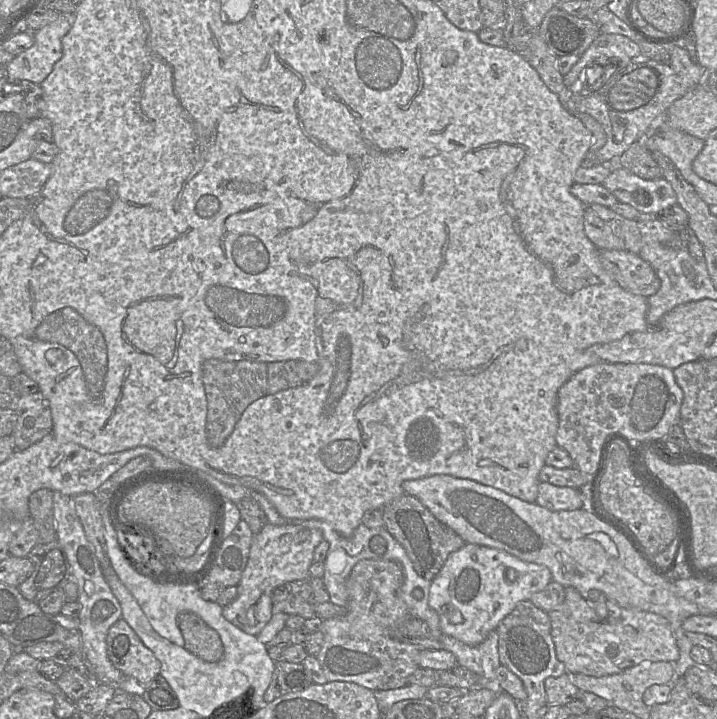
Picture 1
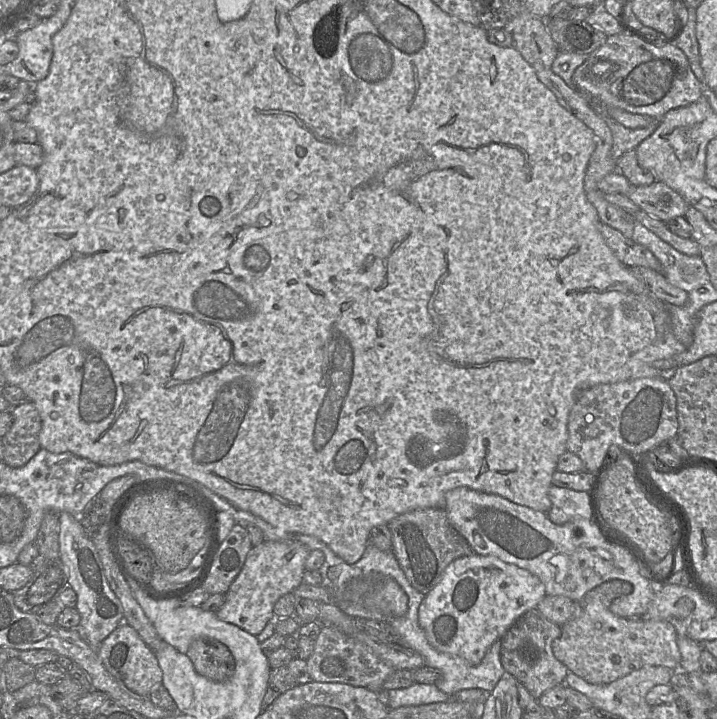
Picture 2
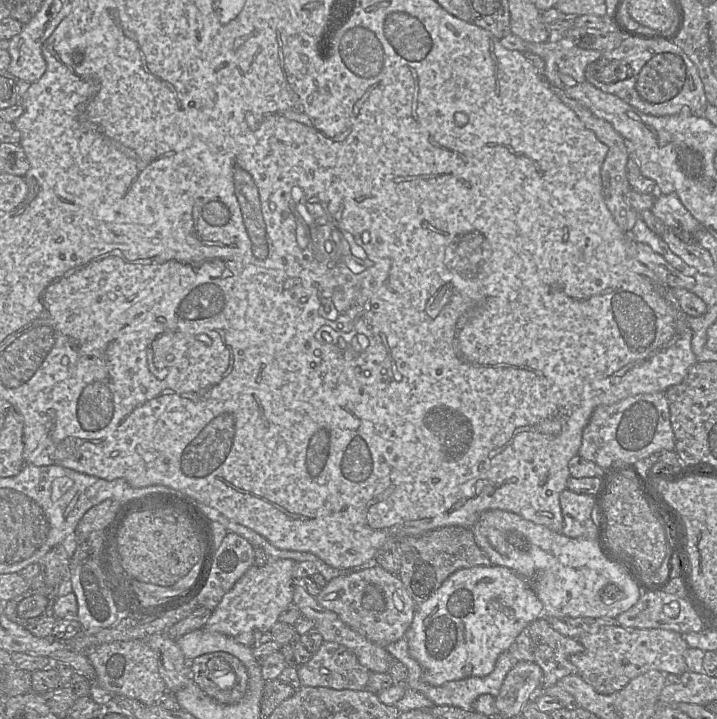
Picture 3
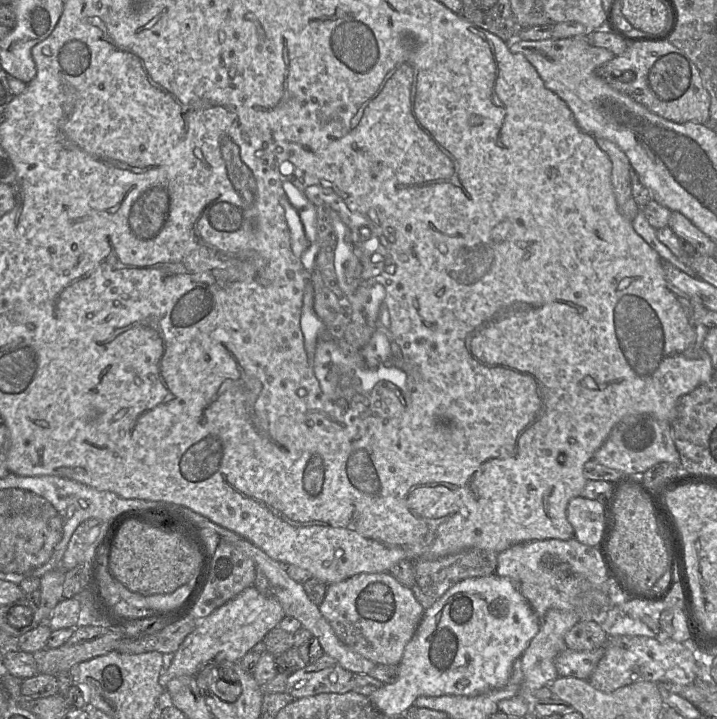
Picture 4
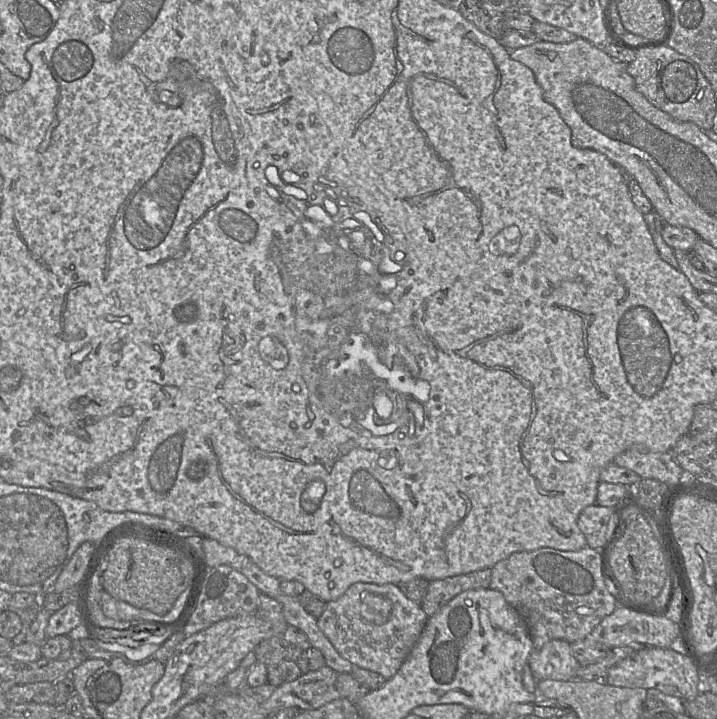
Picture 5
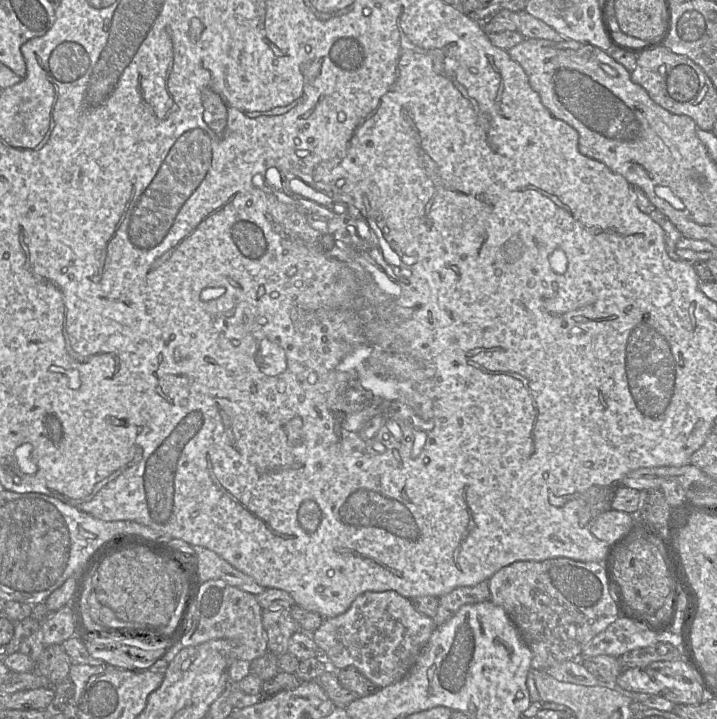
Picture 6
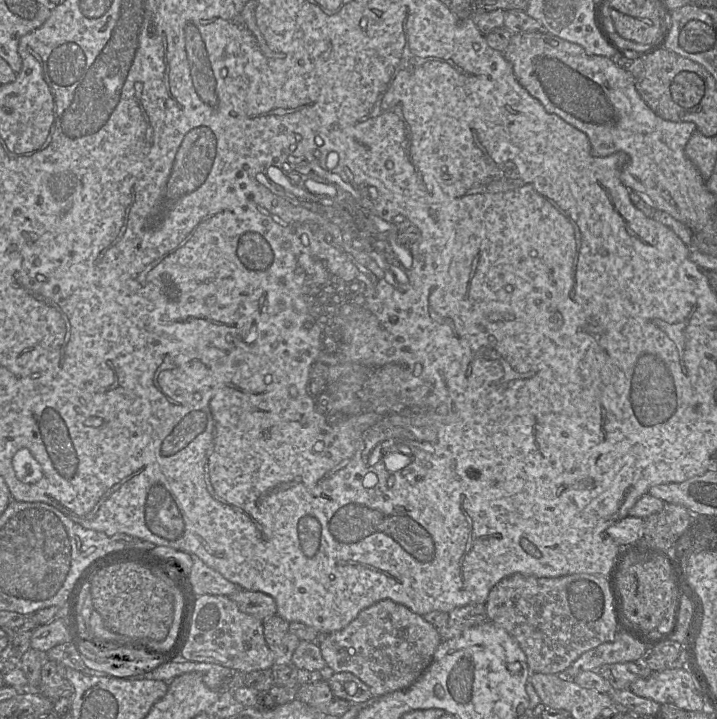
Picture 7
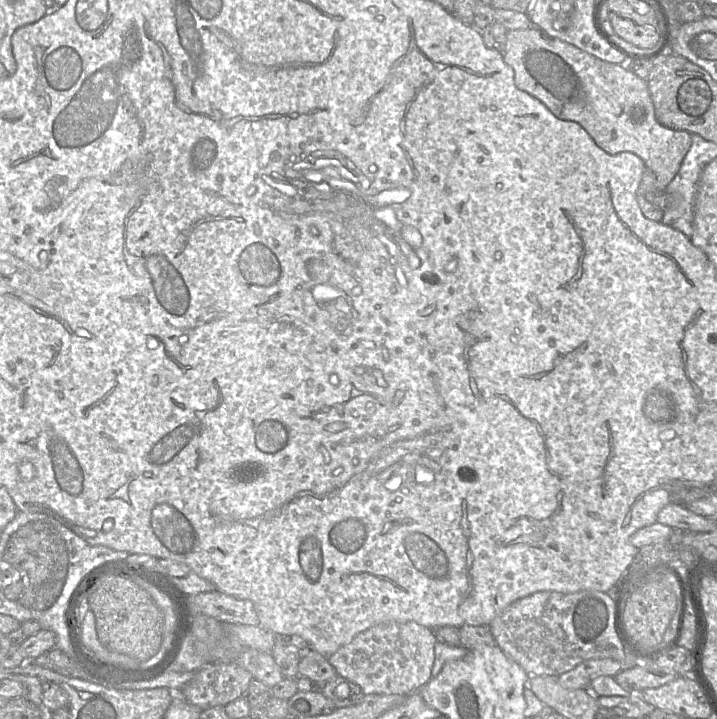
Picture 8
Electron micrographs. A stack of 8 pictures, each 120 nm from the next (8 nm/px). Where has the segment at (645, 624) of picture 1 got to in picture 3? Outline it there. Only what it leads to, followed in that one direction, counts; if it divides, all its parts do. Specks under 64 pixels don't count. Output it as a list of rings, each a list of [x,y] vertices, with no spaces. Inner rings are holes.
[[[603,621],[595,632],[588,632],[578,638],[584,647],[581,653],[569,657],[570,662],[576,667],[577,674],[596,692],[610,695],[625,687],[635,677],[649,671],[682,675],[687,671],[685,652],[689,648],[683,636],[673,630],[662,628],[634,628],[623,627],[615,621]]]

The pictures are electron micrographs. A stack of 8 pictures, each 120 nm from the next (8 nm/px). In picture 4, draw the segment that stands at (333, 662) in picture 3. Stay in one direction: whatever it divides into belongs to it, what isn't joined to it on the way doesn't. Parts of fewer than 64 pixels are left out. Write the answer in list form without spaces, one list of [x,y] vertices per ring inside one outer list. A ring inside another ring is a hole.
[[[324,653],[313,663],[288,676],[286,693],[294,699],[322,693],[344,694],[352,691],[353,673]]]

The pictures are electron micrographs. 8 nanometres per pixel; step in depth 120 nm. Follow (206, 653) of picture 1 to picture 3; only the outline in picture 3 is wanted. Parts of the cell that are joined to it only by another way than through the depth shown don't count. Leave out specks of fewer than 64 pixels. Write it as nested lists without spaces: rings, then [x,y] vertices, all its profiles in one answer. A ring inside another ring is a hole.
[[[219,651],[204,654],[194,658],[190,662],[190,668],[192,670],[192,679],[200,687],[205,689],[206,679],[212,682],[219,691],[224,693],[230,693],[235,689],[237,684],[235,662],[237,658],[229,653]],[[222,673],[232,673],[235,675],[235,683],[230,689],[222,689],[214,679],[219,681]]]

